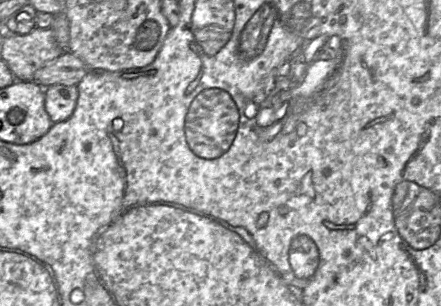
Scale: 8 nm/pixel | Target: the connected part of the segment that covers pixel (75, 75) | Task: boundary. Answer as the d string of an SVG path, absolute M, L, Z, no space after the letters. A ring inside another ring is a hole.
M69 50L38 69L32 81L42 87L54 84L78 85L89 71L89 67Z

